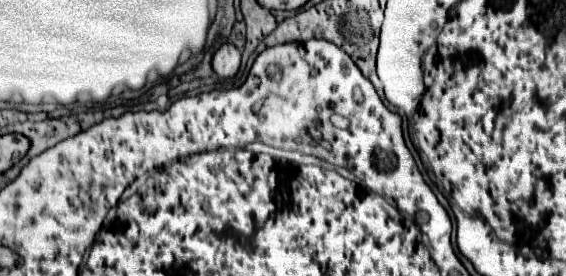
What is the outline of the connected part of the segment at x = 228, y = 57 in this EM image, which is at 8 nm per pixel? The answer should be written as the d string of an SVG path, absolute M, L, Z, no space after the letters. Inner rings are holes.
M222 44L212 58L212 68L220 78L236 76L240 68L240 52L232 44Z

